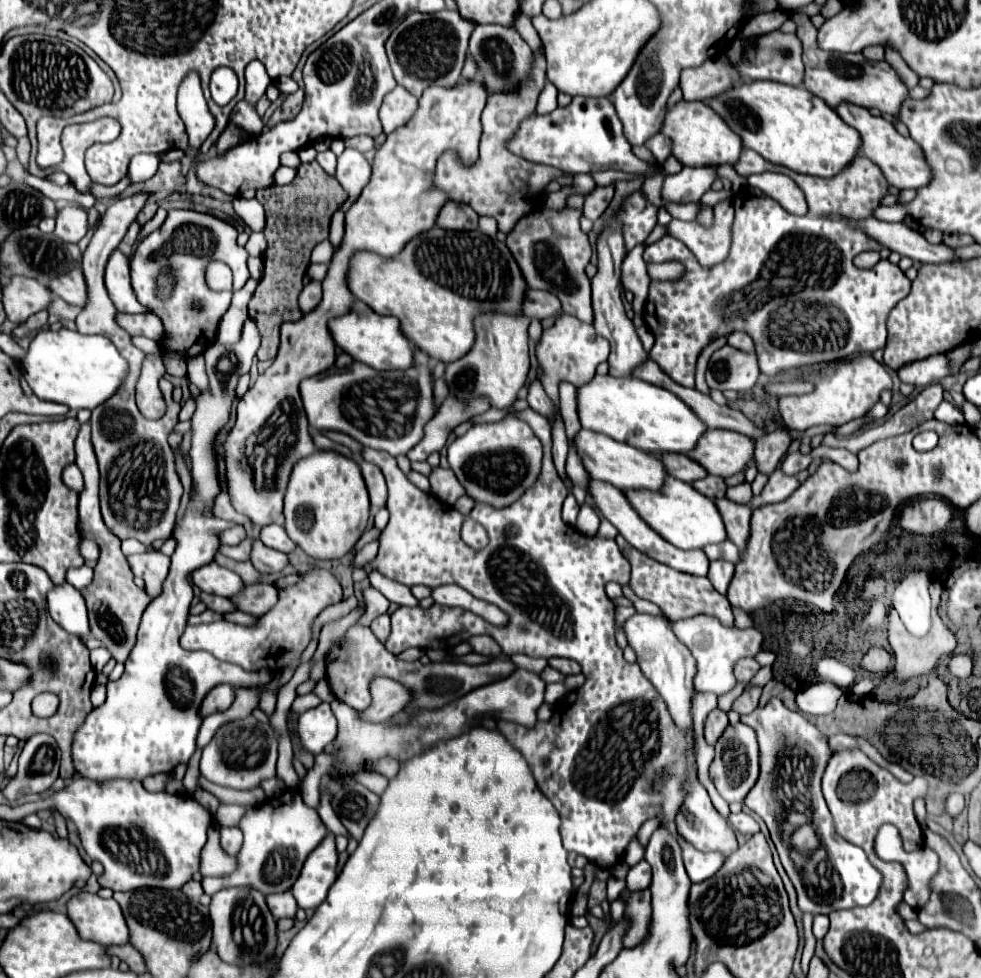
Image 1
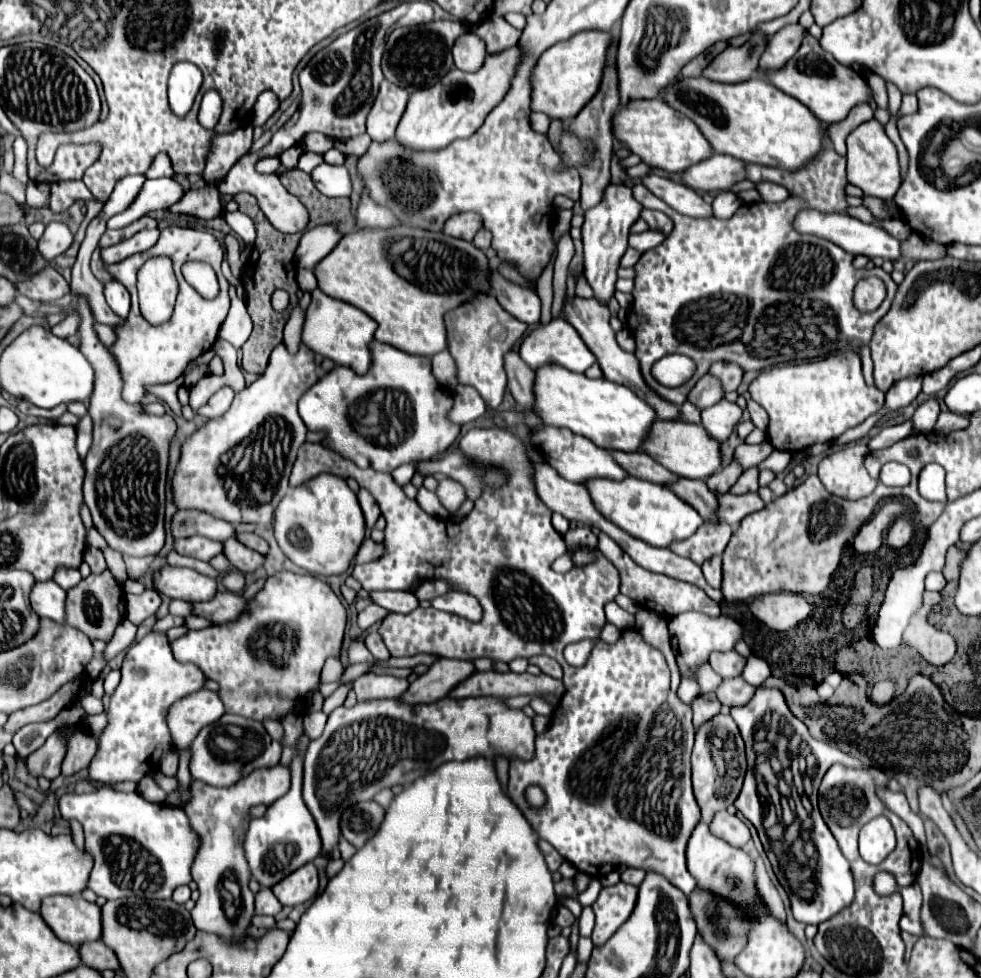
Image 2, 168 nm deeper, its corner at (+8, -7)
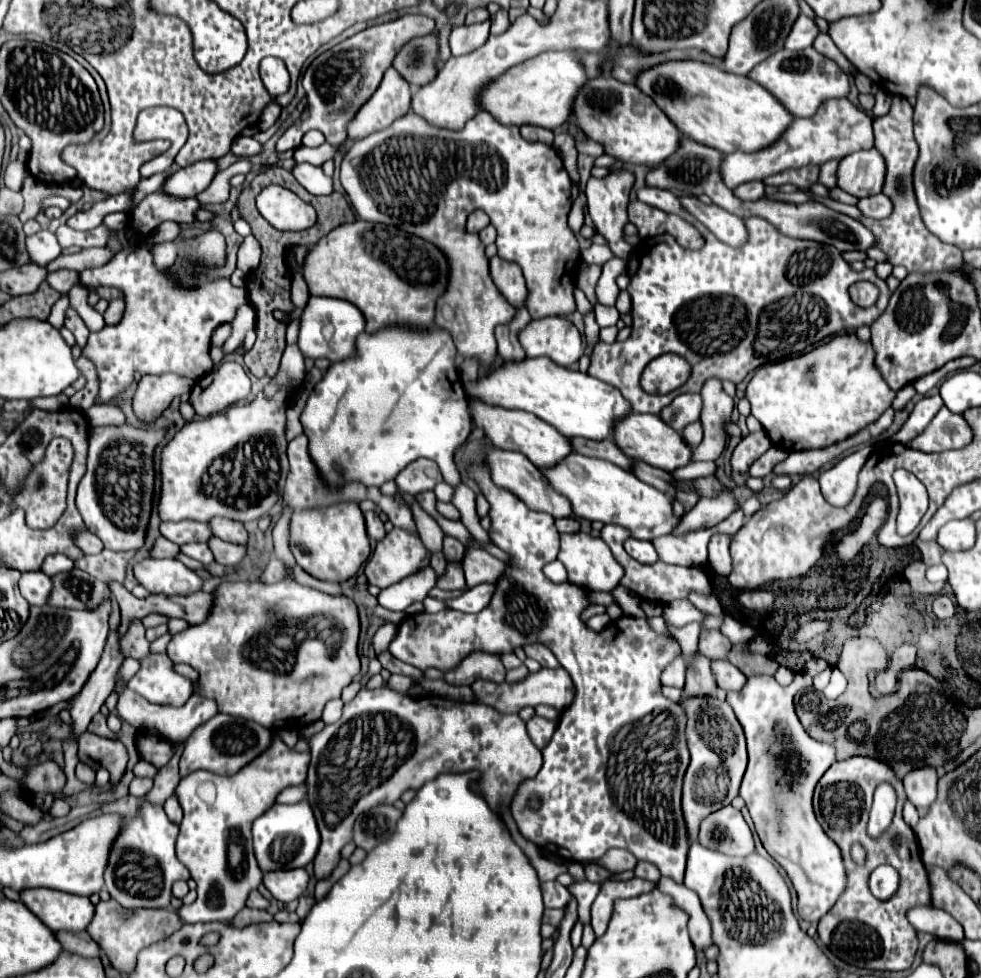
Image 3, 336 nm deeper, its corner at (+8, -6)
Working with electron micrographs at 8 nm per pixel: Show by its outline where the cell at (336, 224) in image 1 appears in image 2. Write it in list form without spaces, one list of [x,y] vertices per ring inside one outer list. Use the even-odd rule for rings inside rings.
[[[321,288],[313,290],[313,300],[307,310],[307,324],[303,326],[301,340],[307,340],[307,346],[311,346],[313,352],[331,358],[335,364],[349,366],[357,374],[367,374],[371,368],[371,342],[375,340],[373,334],[377,330],[377,324],[373,318],[369,318],[363,310],[327,296],[325,292],[319,292]]]

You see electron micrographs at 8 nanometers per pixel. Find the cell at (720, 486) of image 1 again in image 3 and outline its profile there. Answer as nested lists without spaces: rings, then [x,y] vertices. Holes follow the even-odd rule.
[[[765,431],[749,433],[747,437],[741,439],[741,443],[733,451],[733,457],[731,457],[733,471],[735,473],[745,473],[751,467],[751,463],[757,461],[769,447],[771,447],[771,443],[769,443]]]

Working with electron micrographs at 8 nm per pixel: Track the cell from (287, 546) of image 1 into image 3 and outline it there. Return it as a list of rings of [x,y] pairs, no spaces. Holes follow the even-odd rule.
[[[213,517],[209,521],[209,529],[215,537],[219,537],[223,541],[231,541],[231,543],[239,543],[239,545],[247,543],[247,531],[245,531],[243,523],[239,523],[239,521]]]

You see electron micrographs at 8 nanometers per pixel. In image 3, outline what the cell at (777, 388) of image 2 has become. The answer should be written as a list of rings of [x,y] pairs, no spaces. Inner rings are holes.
[[[855,333],[835,335],[829,343],[809,353],[759,367],[753,379],[749,381],[745,395],[751,403],[751,415],[763,425],[773,445],[783,447],[785,451],[823,449],[827,445],[839,443],[855,435],[869,423],[877,421],[883,415],[883,411],[891,407],[895,399],[895,391],[891,391],[889,385],[879,375],[873,345],[863,343]]]

